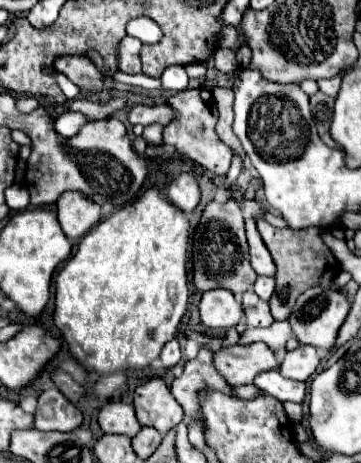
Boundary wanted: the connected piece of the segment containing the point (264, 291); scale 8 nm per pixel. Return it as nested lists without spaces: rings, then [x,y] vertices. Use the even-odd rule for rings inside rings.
[[[258,277],[258,281],[254,283],[254,291],[256,291],[256,295],[258,295],[262,301],[268,301],[268,299],[272,297],[274,289],[276,289],[274,277]]]

